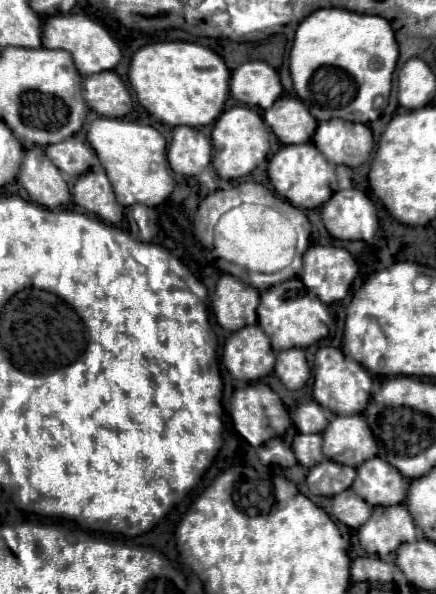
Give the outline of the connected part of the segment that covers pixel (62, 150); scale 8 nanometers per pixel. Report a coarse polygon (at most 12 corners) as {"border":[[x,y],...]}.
{"border":[[79,136],[45,148],[69,176],[97,166],[95,150]]}

